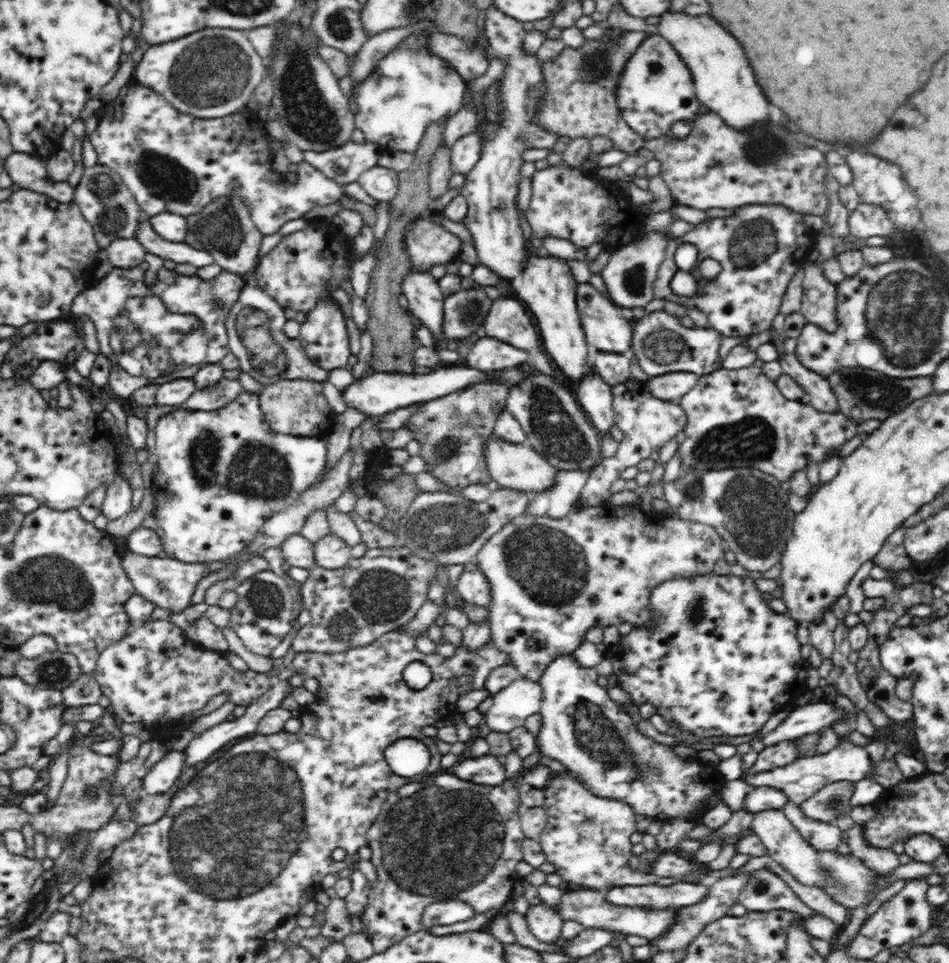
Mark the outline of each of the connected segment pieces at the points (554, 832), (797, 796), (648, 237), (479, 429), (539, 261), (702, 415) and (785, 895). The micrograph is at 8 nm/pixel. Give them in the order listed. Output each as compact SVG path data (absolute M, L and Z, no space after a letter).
M566 771L564 775L553 774L544 787L543 807L548 816L540 834L539 843L546 861L555 866L555 873L563 880L565 890L597 890L608 892L624 884L654 884L658 876L632 871L628 861L631 857L630 835L636 832L637 813L629 803L620 798L602 798L584 788L577 778Z
M839 739L837 746L825 754L800 757L786 766L774 768L768 772L748 774L744 781L753 787L768 786L781 790L788 796L790 802L800 804L814 796L826 784L840 782L840 780L858 784L859 780L867 778L868 775L872 775L872 778L884 788L896 786L898 778L901 776L894 757L880 758L880 760L872 762L865 747L854 745L848 739Z
M670 210L666 212L654 212L644 217L644 238L636 238L634 241L621 246L616 252L611 254L608 264L600 273L607 286L607 296L621 308L642 308L653 295L653 284L657 277L657 270L665 257L665 248L673 239L669 226L678 220Z
M488 380L425 402L409 416L404 427L409 428L413 439L420 442L419 455L425 460L426 469L447 484L452 493L460 493L472 484L486 485L493 479L482 446L493 435L498 414L507 408L507 394L508 388L503 380Z
M554 256L530 258L522 274L513 282L513 290L521 302L526 300L528 312L532 312L537 328L544 338L545 352L560 366L560 370L570 380L580 380L590 376L595 370L586 363L587 342L582 328L581 316L576 302L578 282L566 261Z
M750 366L749 368L740 368L740 370L716 370L713 374L702 376L698 379L696 386L692 390L688 390L682 398L678 401L680 407L684 413L686 413L686 426L682 428L682 439L679 441L677 453L681 458L681 468L690 468L698 470L724 470L726 468L742 468L742 466L749 466L756 470L761 470L770 476L773 476L775 480L780 482L786 482L789 478L798 470L804 470L808 466L809 462L816 462L820 464L823 459L839 456L840 448L848 442L851 438L856 436L856 424L854 424L846 415L840 411L835 413L823 413L816 410L808 402L798 402L794 399L787 399L776 387L774 381L768 379L764 372L756 366Z
M766 869L748 874L746 886L740 890L739 902L748 911L787 910L806 918L814 916L814 910L798 899L792 889L778 875Z

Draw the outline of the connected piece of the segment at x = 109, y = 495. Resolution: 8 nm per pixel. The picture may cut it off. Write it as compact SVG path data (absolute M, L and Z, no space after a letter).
M119 472L108 484L102 504L102 513L108 520L116 520L132 510L132 488L126 478Z

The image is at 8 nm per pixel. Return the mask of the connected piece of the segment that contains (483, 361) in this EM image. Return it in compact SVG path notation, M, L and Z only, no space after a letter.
M490 336L479 338L466 356L466 366L478 371L500 371L519 366L530 358L528 351L496 340Z

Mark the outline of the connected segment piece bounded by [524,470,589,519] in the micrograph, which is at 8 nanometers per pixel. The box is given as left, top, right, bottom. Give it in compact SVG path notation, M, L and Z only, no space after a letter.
M556 470L554 486L534 494L524 513L564 518L578 501L588 477L588 470Z

